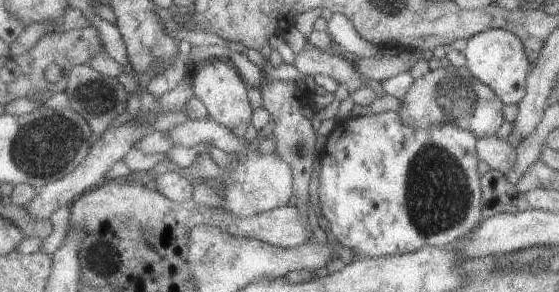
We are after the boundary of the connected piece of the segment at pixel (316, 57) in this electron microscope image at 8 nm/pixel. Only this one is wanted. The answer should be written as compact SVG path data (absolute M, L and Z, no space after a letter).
M306 42L301 51L295 54L292 65L304 76L327 75L337 84L345 84L348 92L367 86L365 78L356 72L349 61L313 48Z

